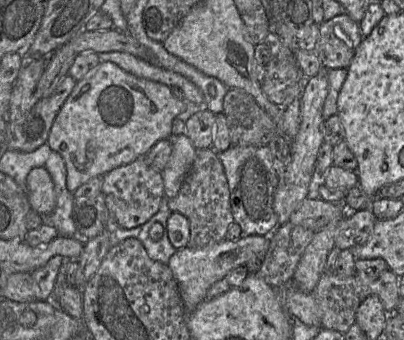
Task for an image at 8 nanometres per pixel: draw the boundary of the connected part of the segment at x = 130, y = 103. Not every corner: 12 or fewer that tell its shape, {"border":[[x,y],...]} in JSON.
{"border":[[101,61],[77,81],[47,144],[74,193],[167,139],[164,194],[195,159],[172,133],[170,86]]}

